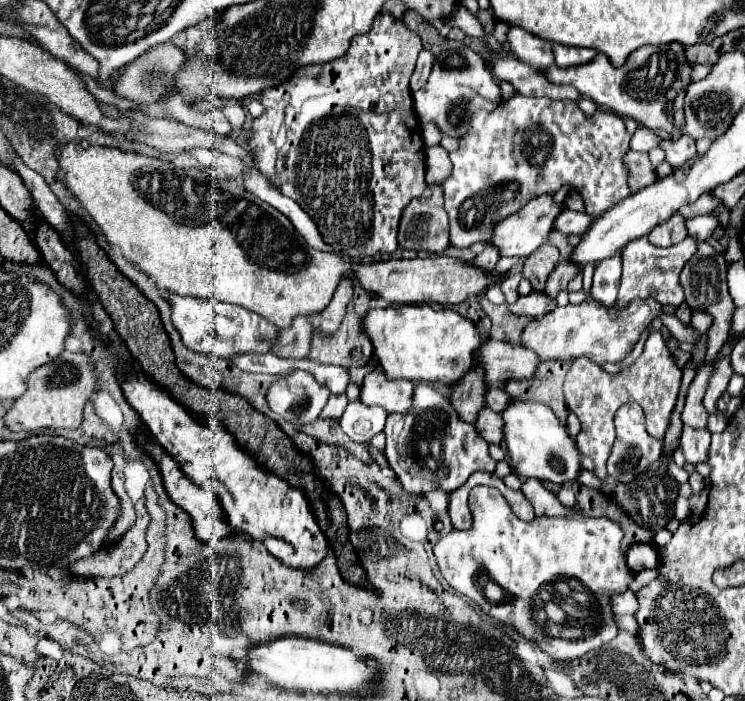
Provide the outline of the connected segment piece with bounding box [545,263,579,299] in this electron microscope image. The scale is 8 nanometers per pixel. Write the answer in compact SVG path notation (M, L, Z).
M559 263L551 273L549 279L545 281L545 295L555 299L559 291L563 291L567 287L567 283L577 275L579 267L575 263Z

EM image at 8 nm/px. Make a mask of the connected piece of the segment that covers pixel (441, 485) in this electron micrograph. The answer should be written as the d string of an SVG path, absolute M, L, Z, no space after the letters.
M429 383L415 385L409 413L391 413L387 417L385 435L385 455L389 465L397 473L403 489L413 495L423 495L431 489L451 493L461 487L471 473L495 471L495 459L491 459L487 443L477 435L475 427L461 421L451 401Z

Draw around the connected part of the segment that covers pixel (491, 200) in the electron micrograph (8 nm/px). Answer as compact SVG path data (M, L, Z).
M517 93L513 99L503 101L495 111L475 111L469 121L469 131L461 137L459 149L451 153L453 173L443 183L445 211L451 219L451 245L465 249L477 241L489 243L493 227L501 219L519 211L533 197L557 193L563 185L581 191L586 213L593 217L601 215L631 193L627 185L627 169L623 165L623 157L629 151L629 139L631 135L625 131L621 115L597 109L589 117L569 99L551 101L547 97L525 97Z

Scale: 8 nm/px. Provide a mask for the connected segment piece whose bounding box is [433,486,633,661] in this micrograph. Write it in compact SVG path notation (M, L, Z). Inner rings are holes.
M476 486L469 493L469 509L473 513L473 527L469 531L457 531L443 535L433 545L433 555L437 567L445 581L477 601L479 607L493 619L513 627L525 639L537 643L543 651L547 651L553 659L565 661L581 657L593 649L599 649L605 641L617 635L617 627L611 613L609 597L615 593L623 593L633 579L625 563L625 555L621 551L623 531L621 527L607 517L587 517L581 519L549 519L535 517L531 523L525 523L513 515L509 503L495 487ZM485 571L495 583L499 583L511 601L491 603L487 601L483 589L473 583L475 575ZM565 583L585 583L593 595L593 601L599 603L599 629L591 637L569 641L569 639L553 639L543 631L543 625L533 621L535 613L535 597L541 587L559 587L565 589Z

